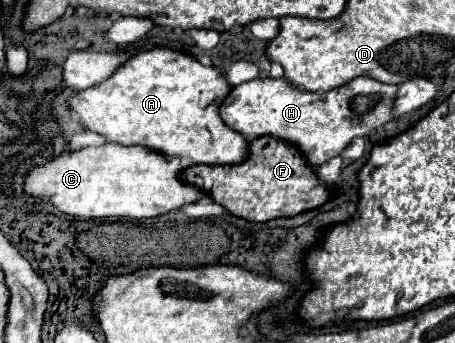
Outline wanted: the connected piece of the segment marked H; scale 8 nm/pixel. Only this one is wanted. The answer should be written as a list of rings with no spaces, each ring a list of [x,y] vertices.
[[[356,77],[326,93],[306,93],[282,79],[252,79],[230,89],[220,105],[220,119],[246,139],[270,135],[298,147],[300,155],[318,167],[340,155],[354,137],[370,135],[392,119],[392,103],[398,85],[386,85],[370,77]]]

